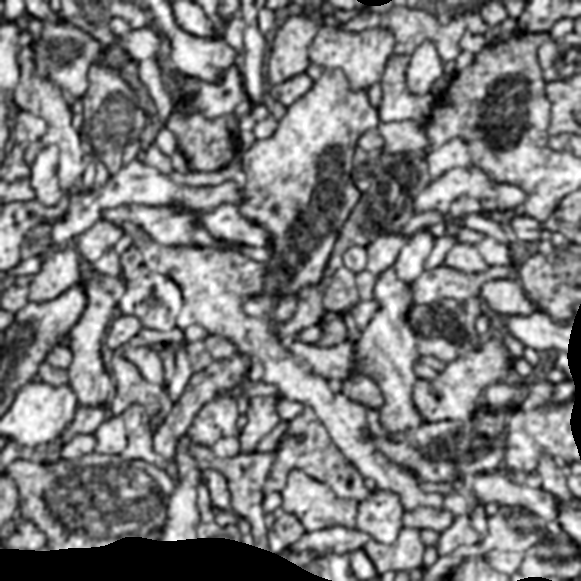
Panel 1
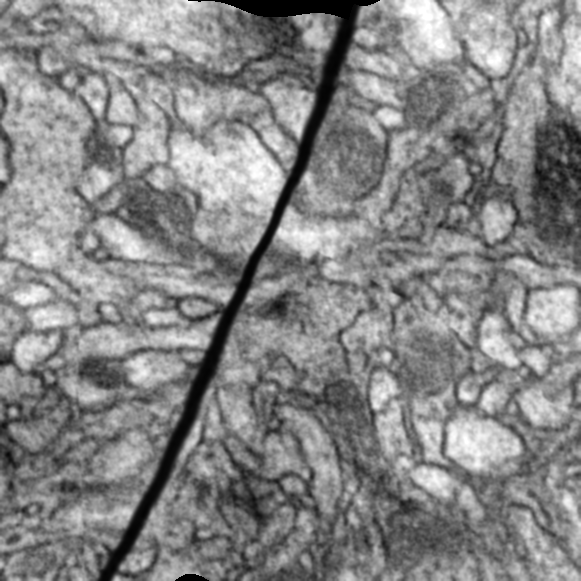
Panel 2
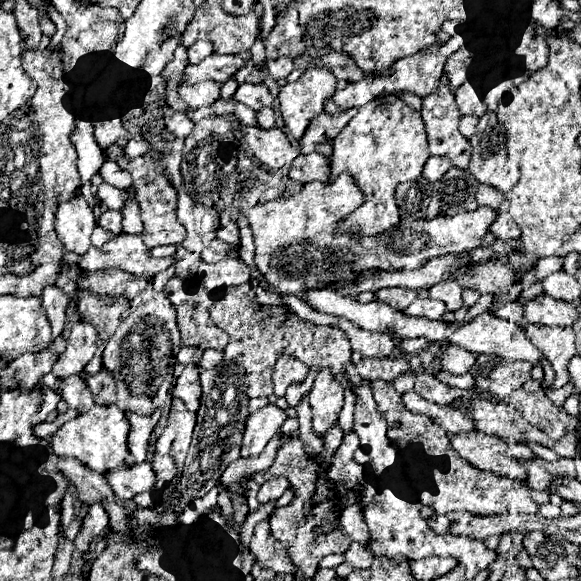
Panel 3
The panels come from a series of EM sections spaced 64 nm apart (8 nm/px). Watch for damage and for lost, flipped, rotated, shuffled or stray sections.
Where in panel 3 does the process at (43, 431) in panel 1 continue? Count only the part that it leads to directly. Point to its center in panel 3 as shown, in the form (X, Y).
(99, 439)

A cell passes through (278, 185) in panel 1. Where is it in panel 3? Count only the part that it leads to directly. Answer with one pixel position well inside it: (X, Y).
(385, 144)

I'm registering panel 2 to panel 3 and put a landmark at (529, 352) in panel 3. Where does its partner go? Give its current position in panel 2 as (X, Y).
(57, 358)

